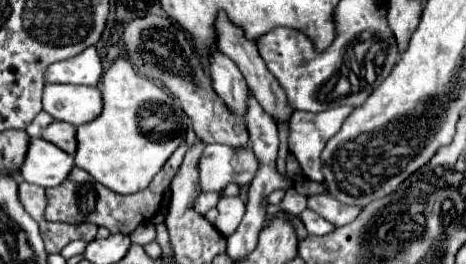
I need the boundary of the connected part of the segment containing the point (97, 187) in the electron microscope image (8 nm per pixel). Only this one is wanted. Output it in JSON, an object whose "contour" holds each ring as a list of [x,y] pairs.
{"contour":[[[180,145],[172,153],[168,163],[160,169],[156,179],[152,179],[152,183],[144,191],[134,193],[134,195],[118,195],[118,193],[106,189],[104,185],[100,185],[98,181],[94,181],[92,175],[88,175],[86,171],[74,167],[72,175],[68,175],[68,179],[60,187],[46,189],[46,197],[48,197],[46,219],[62,221],[62,223],[96,223],[98,227],[106,227],[110,233],[122,233],[126,227],[126,235],[130,235],[140,223],[148,223],[158,213],[158,209],[162,205],[164,189],[170,185],[172,177],[176,175],[186,151],[188,151],[188,147]]]}

